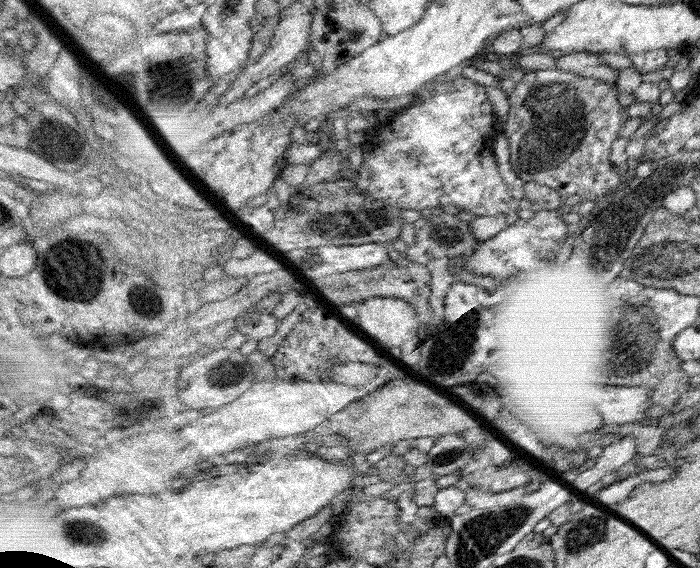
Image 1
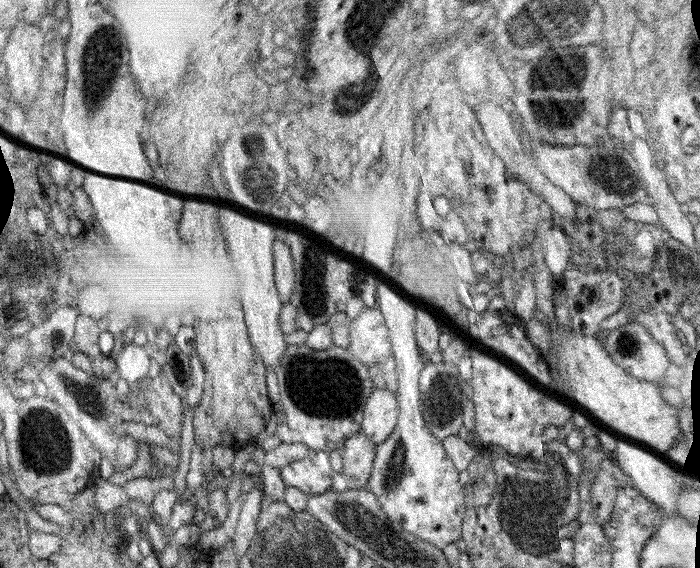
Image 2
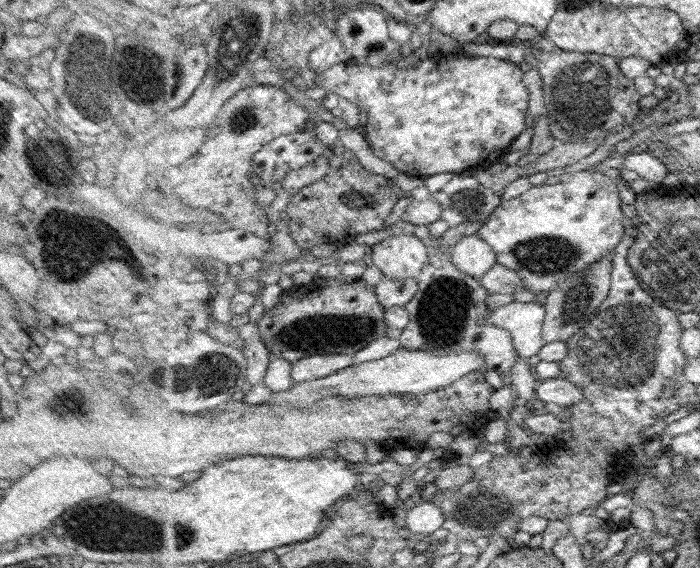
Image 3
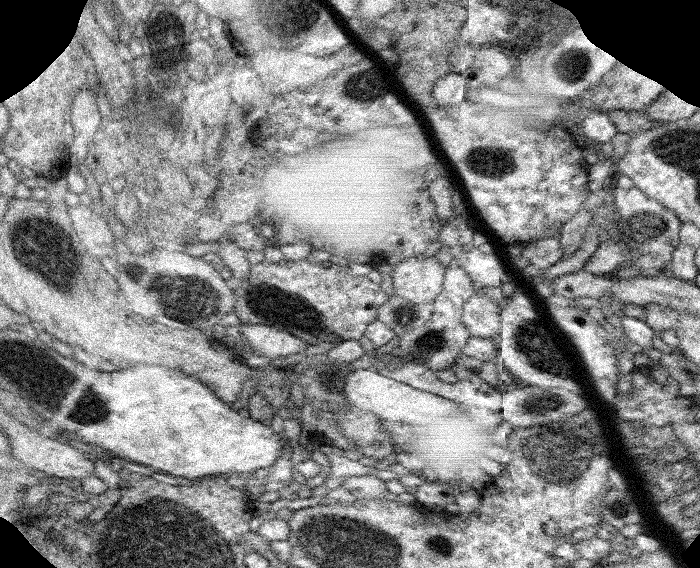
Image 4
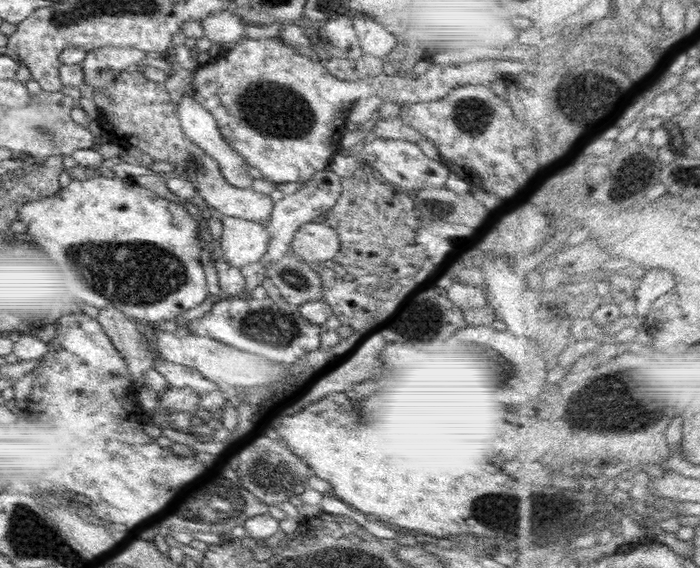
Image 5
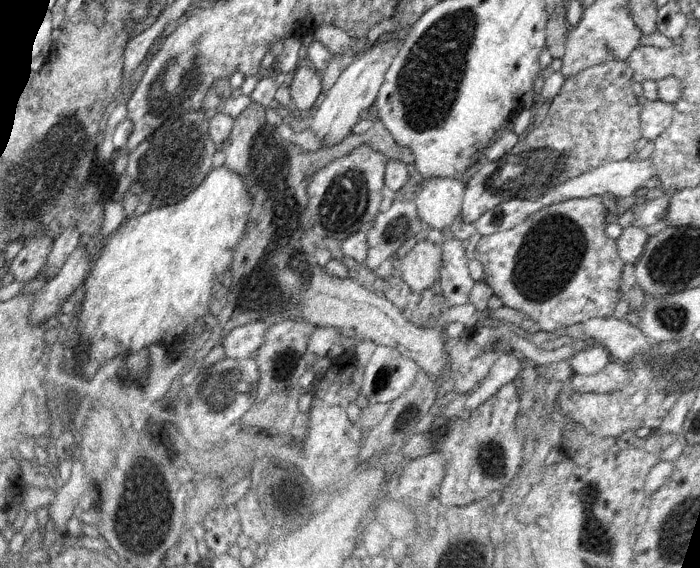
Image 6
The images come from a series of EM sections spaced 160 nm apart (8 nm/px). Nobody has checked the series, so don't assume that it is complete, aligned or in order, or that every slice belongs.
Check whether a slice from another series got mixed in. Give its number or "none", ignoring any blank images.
none

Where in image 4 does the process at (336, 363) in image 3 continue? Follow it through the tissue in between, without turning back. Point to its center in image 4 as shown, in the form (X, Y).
(271, 342)

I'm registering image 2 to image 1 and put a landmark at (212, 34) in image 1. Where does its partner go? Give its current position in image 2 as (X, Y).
(609, 165)

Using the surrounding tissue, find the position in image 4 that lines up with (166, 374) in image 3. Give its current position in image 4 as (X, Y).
(146, 274)

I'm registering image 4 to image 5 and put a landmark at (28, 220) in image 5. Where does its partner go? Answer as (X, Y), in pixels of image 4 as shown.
(638, 408)

